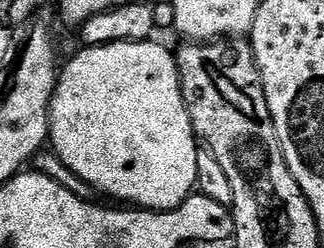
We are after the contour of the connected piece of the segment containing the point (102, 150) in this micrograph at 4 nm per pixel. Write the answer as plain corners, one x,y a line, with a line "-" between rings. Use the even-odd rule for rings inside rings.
141,40
135,44
101,44
95,48
86,46
78,52
70,61
61,65
58,74
58,85
54,88
54,97
50,103
50,138
49,147
55,156
72,170
84,182
88,182
99,193
111,196
111,201
125,202
130,206
137,206
142,210
152,212
168,212
172,208
179,208
195,191
198,179
196,178
196,158
200,151
200,141
194,134
194,127
190,121
190,115
184,102
184,94
180,86
180,74
178,62
173,51
169,52
162,44
154,44
150,40

